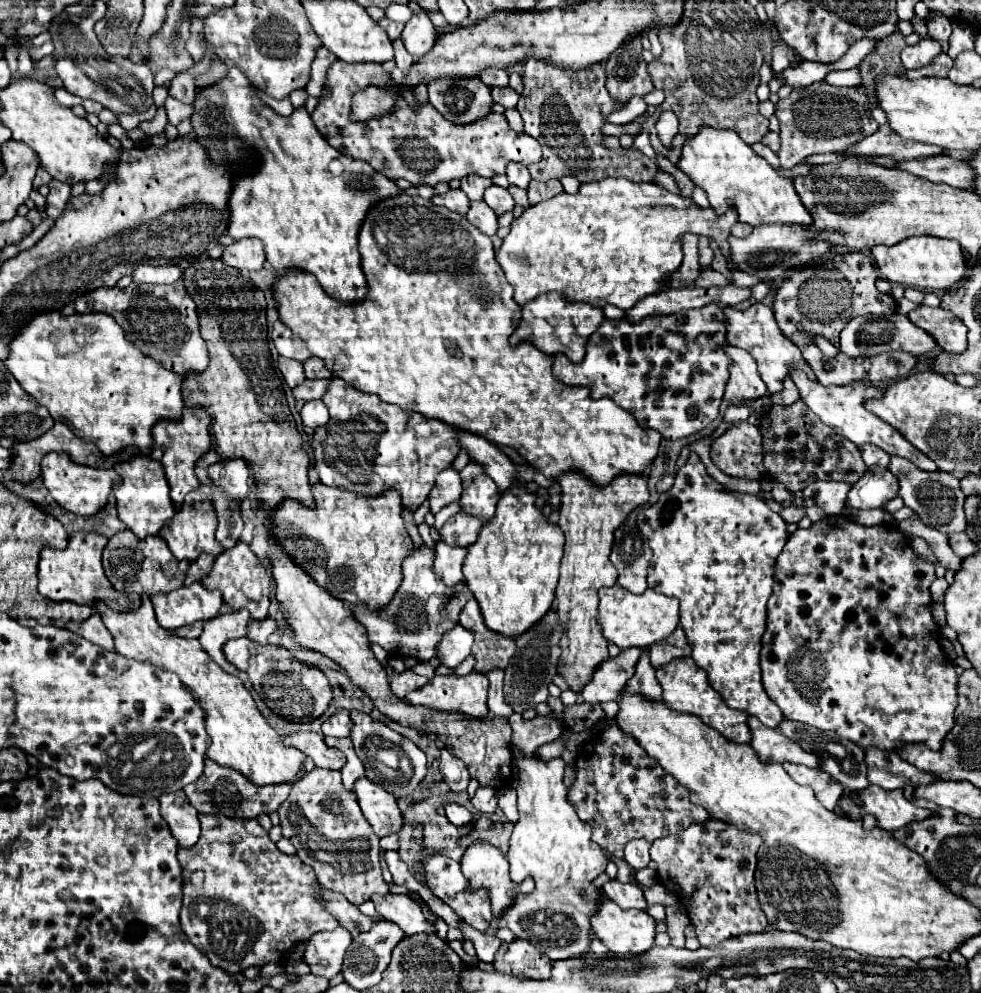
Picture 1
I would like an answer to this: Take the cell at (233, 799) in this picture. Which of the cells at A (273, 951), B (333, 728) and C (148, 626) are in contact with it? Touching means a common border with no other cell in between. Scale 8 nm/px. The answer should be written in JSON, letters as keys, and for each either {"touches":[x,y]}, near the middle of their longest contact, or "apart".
{"A":{"touches":[227,816]},"B":"apart","C":{"touches":[245,777]}}

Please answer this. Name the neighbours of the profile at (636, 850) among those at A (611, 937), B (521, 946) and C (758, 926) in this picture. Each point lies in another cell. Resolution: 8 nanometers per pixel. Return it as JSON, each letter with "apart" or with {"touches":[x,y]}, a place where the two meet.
{"A":"apart","B":"apart","C":{"touches":[649,852]}}

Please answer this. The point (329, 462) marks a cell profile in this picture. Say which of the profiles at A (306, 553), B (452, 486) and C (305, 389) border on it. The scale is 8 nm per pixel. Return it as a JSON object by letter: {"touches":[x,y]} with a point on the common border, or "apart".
{"A":{"touches":[365,495]},"B":{"touches":[434,481]},"C":{"touches":[325,389]}}

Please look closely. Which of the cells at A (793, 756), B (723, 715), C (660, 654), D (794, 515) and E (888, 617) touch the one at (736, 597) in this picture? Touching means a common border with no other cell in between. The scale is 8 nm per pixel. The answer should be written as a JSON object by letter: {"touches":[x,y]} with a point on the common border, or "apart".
{"A":{"touches":[763,723]},"B":{"touches":[716,690]},"C":{"touches":[686,639]},"D":{"touches":[783,518]},"E":{"touches":[765,631]}}

